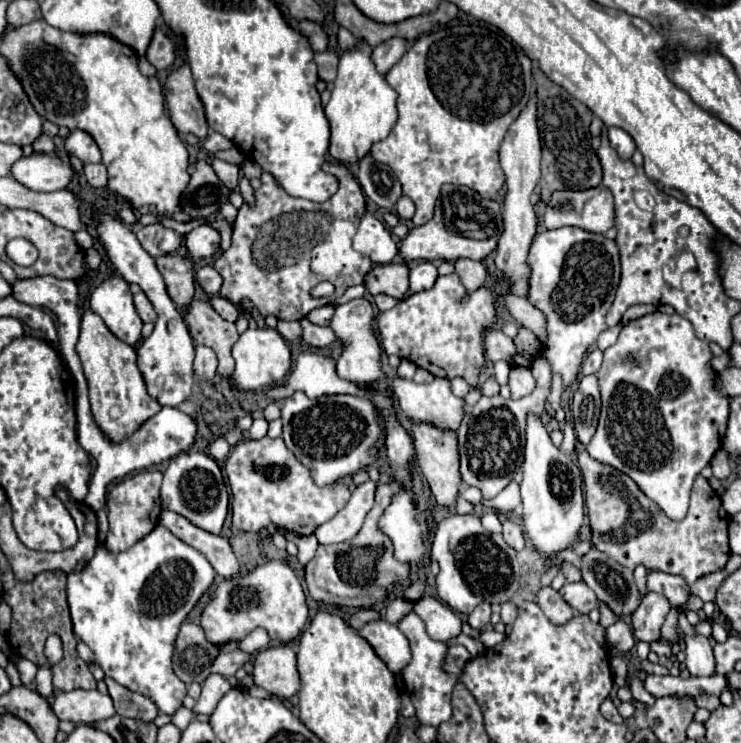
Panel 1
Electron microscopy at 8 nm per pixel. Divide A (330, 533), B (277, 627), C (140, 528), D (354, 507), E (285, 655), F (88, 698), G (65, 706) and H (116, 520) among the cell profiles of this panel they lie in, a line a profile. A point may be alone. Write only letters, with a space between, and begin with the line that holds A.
A D
B
C H
E
F G

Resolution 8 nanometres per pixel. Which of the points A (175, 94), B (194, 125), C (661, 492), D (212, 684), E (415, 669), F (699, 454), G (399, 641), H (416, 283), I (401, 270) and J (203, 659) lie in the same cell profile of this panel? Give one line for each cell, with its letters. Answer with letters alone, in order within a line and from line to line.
A B
C F
D
E
G
H
I
J

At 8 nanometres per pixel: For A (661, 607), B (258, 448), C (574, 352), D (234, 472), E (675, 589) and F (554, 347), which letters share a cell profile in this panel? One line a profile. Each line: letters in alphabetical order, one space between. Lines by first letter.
A
B D
C F
E

